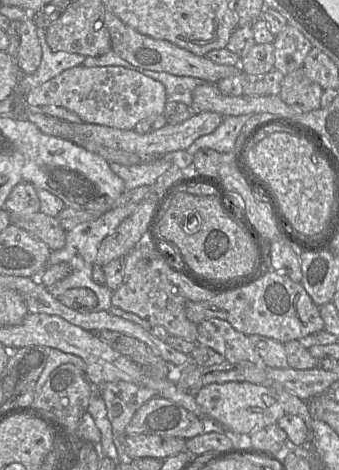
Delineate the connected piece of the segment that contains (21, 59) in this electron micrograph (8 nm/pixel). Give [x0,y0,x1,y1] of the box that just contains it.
[17,17,42,74]

